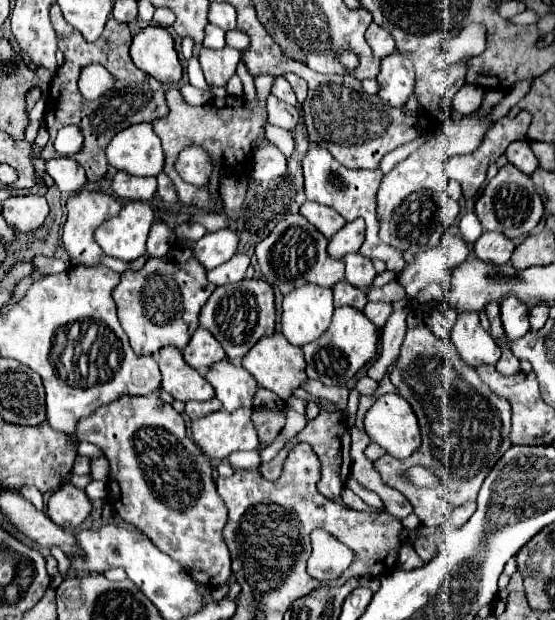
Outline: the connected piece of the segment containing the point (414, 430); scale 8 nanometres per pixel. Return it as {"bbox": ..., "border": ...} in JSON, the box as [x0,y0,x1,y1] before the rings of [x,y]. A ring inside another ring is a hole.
{"bbox":[364,393,420,459],"border":[[[398,393],[380,395],[374,401],[374,405],[368,409],[368,413],[364,417],[364,429],[374,443],[378,443],[386,453],[390,453],[396,459],[406,459],[420,447],[418,419],[416,419],[412,407],[408,405],[408,401],[404,397],[400,397]]]}

